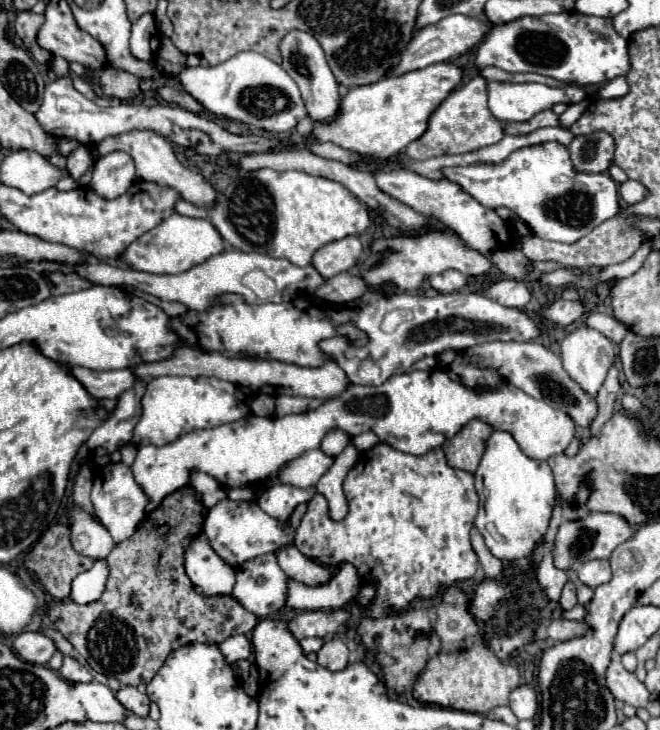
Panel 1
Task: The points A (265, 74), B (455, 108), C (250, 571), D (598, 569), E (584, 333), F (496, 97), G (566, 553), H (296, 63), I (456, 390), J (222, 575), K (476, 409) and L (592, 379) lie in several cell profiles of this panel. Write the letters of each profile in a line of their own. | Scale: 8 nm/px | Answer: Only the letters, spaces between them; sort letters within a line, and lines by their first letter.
A
B
C
D
E L
F
G
H
I K
J

